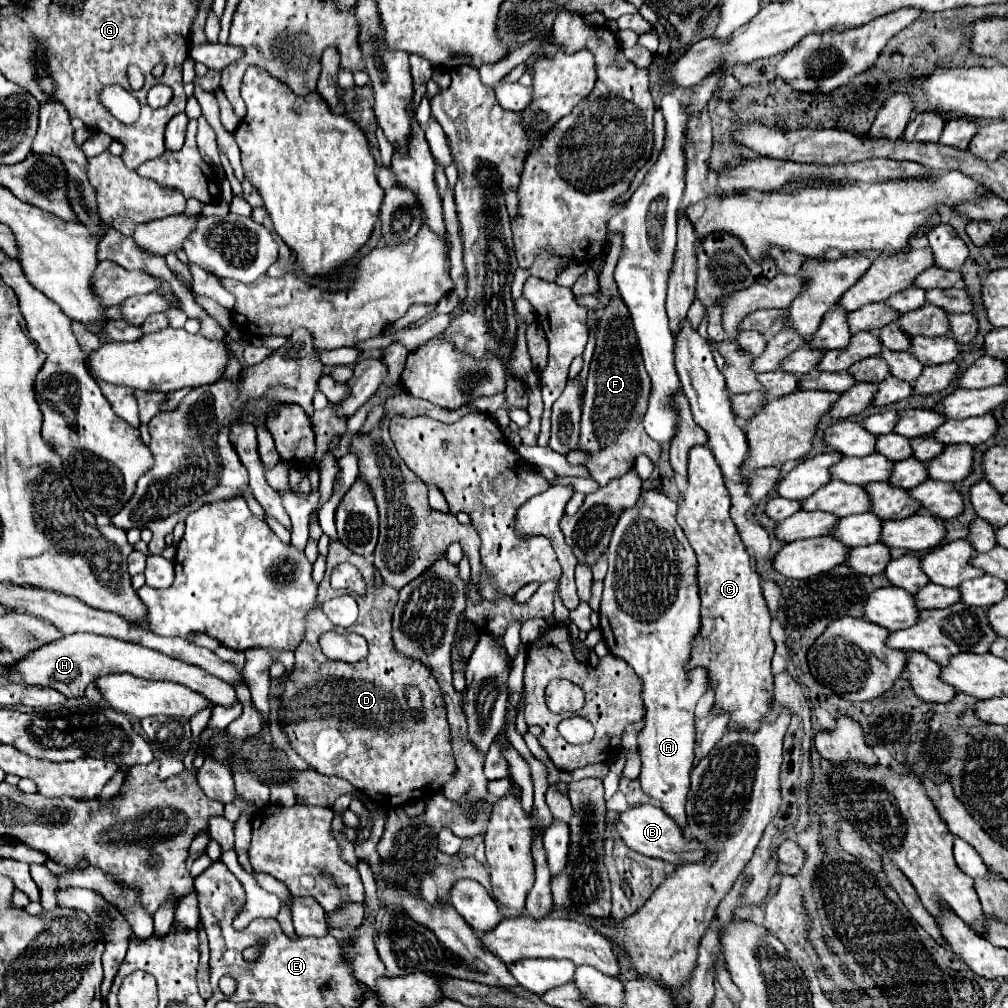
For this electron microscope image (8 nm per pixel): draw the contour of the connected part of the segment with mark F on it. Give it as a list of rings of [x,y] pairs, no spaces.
[[[622,299],[608,301],[596,333],[596,351],[588,373],[580,431],[580,447],[590,453],[586,467],[590,477],[602,487],[608,485],[608,481],[628,473],[638,455],[646,455],[654,465],[660,461],[660,443],[652,441],[642,425],[648,395],[650,377],[642,365],[630,313]]]

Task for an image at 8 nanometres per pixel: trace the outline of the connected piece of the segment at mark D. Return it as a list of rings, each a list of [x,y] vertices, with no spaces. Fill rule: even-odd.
[[[340,541],[330,543],[328,559],[326,559],[326,575],[320,583],[320,599],[332,599],[336,596],[350,593],[360,607],[360,619],[346,629],[346,633],[358,633],[368,641],[368,657],[356,665],[342,663],[342,661],[332,661],[328,659],[318,645],[320,633],[326,631],[338,631],[328,617],[322,617],[322,609],[316,607],[312,613],[308,613],[306,619],[306,631],[304,631],[304,641],[296,647],[294,657],[294,669],[284,675],[282,681],[282,695],[280,695],[280,705],[278,705],[278,725],[284,731],[284,735],[290,741],[290,747],[318,773],[322,775],[336,775],[340,779],[346,779],[352,783],[358,791],[362,791],[366,797],[370,797],[376,805],[384,809],[394,809],[402,807],[408,801],[414,799],[428,799],[432,793],[438,793],[438,789],[450,779],[450,775],[456,769],[454,757],[452,757],[452,747],[450,747],[450,727],[446,721],[446,709],[444,701],[440,699],[438,693],[438,683],[432,677],[430,669],[426,669],[420,661],[402,657],[396,653],[392,637],[390,637],[390,621],[392,621],[392,611],[398,601],[398,591],[382,585],[380,589],[372,589],[370,581],[374,577],[374,565],[370,559],[354,555],[348,547],[344,547]],[[338,563],[352,563],[358,567],[362,577],[366,579],[366,593],[358,595],[354,591],[343,591],[330,587],[330,573]],[[408,687],[418,687],[422,693],[422,709],[414,711],[408,705],[406,689]]]

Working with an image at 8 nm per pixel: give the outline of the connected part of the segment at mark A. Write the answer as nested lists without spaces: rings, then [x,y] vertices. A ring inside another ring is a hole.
[[[648,491],[648,493],[642,493],[640,495],[640,501],[634,507],[622,511],[622,515],[620,515],[616,527],[614,527],[614,533],[612,533],[612,539],[610,539],[610,547],[608,547],[608,575],[604,579],[604,593],[602,593],[602,603],[600,603],[600,629],[602,629],[602,637],[604,637],[610,653],[614,657],[624,659],[640,675],[640,679],[644,681],[642,699],[644,699],[644,705],[646,705],[646,717],[644,717],[644,729],[638,733],[638,749],[640,749],[640,757],[642,757],[642,773],[640,773],[638,781],[642,785],[642,791],[648,797],[660,801],[662,803],[662,811],[666,815],[670,815],[678,823],[678,827],[684,831],[686,829],[686,813],[684,813],[684,807],[686,807],[686,797],[688,797],[688,791],[690,791],[690,771],[694,767],[694,733],[696,733],[694,709],[696,709],[698,699],[708,689],[708,671],[704,671],[704,667],[686,669],[688,657],[692,657],[692,641],[696,639],[696,633],[700,631],[700,607],[702,605],[700,605],[700,589],[698,589],[698,581],[696,581],[698,561],[696,561],[694,549],[690,547],[684,531],[678,527],[676,509],[678,509],[678,505],[672,499],[668,499],[664,493]]]

